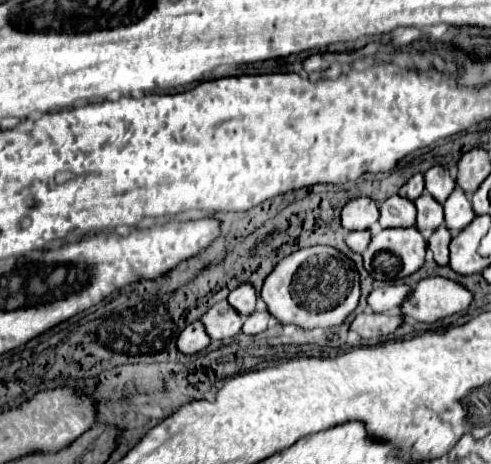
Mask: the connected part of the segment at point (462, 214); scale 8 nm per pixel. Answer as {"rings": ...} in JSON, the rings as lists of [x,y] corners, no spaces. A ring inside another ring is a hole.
{"rings":[[[456,187],[452,191],[452,195],[446,199],[444,203],[444,219],[446,219],[446,227],[456,235],[460,233],[464,227],[468,227],[474,219],[474,211],[470,209],[470,201],[464,195],[464,191],[460,187]]]}

